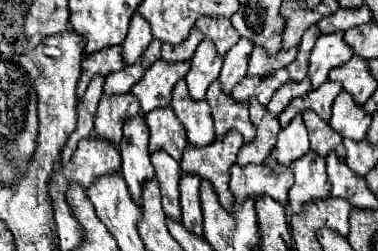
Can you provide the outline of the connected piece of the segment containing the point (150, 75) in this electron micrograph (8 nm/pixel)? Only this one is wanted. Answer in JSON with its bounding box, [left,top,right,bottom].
[132,60,190,114]

